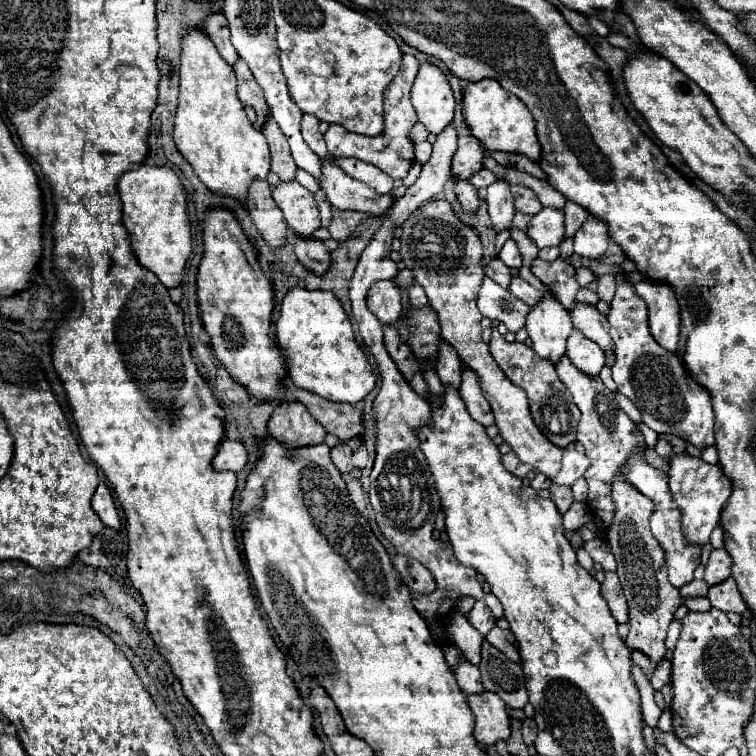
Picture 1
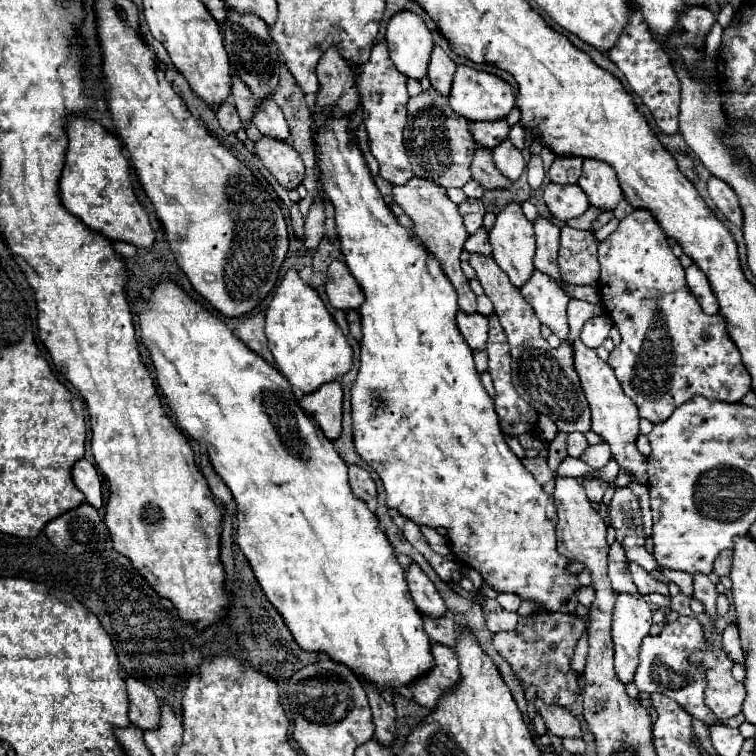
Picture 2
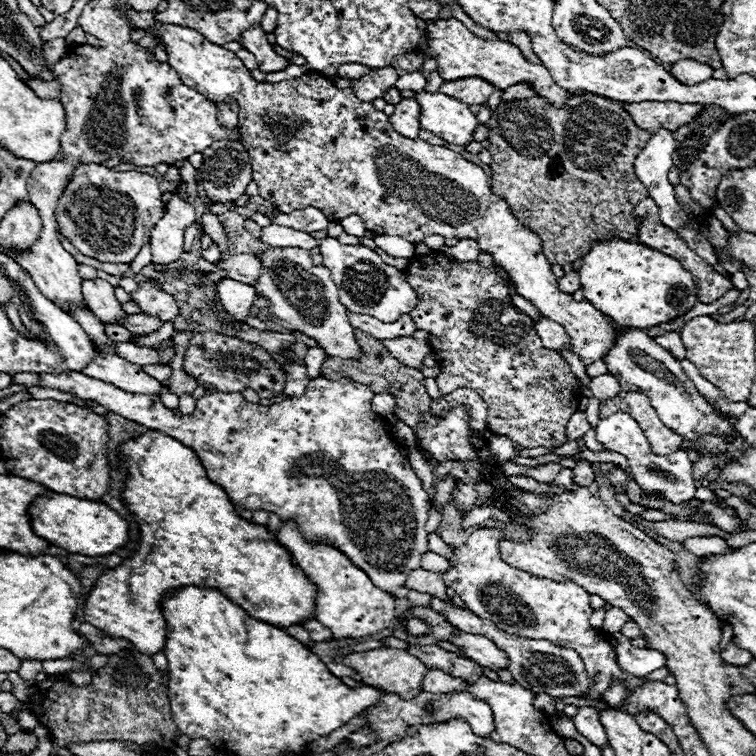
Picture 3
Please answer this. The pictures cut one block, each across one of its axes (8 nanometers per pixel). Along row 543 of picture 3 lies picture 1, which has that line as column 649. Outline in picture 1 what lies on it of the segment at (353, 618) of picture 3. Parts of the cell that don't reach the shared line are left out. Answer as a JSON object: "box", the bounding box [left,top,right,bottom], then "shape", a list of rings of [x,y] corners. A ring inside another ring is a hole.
{"box":[636,280,680,352],"shape":[[[642,280],[636,284],[636,292],[648,304],[648,318],[650,318],[650,332],[654,340],[674,352],[680,340],[680,304],[676,300],[674,288],[666,282]]]}

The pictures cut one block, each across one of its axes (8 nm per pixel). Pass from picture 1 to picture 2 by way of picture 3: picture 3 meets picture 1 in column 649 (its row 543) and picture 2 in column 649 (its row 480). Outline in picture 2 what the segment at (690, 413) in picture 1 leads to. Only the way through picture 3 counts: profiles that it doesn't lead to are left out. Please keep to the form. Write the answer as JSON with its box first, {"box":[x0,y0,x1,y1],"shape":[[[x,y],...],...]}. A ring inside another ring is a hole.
{"box":[598,210,750,424],"shape":[[[634,210],[626,216],[606,240],[598,242],[598,254],[602,266],[598,282],[598,290],[602,294],[600,298],[604,302],[602,306],[622,334],[620,346],[610,352],[608,366],[614,370],[624,394],[636,402],[640,418],[658,424],[668,420],[672,412],[692,396],[734,404],[750,392],[750,374],[746,372],[740,352],[726,332],[726,320],[718,314],[708,316],[702,312],[692,292],[688,292],[680,260],[672,254],[666,234],[648,210]]]}

